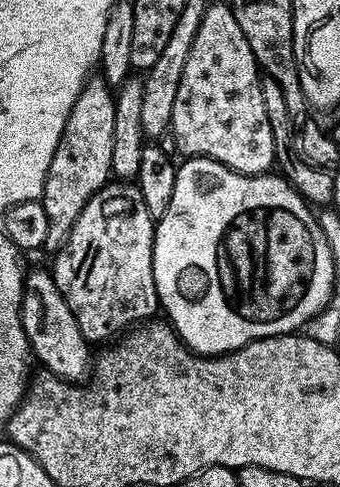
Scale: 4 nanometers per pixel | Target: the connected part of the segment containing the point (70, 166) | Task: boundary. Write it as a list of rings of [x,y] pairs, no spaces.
[[[91,76],[86,79],[80,96],[76,96],[76,104],[72,104],[60,144],[56,144],[52,164],[48,164],[48,176],[44,180],[40,199],[48,218],[44,246],[50,252],[56,252],[66,243],[66,237],[72,232],[72,224],[76,224],[80,212],[84,212],[84,204],[88,204],[88,200],[92,200],[92,196],[111,181],[115,97],[115,91],[106,85],[105,78]]]

